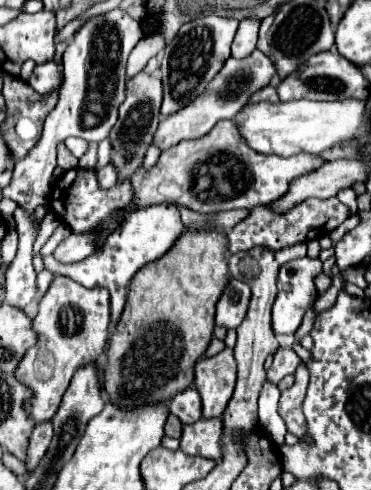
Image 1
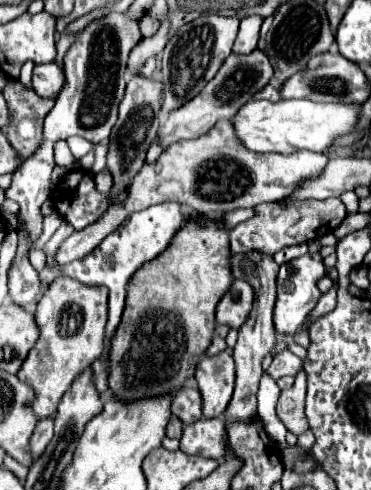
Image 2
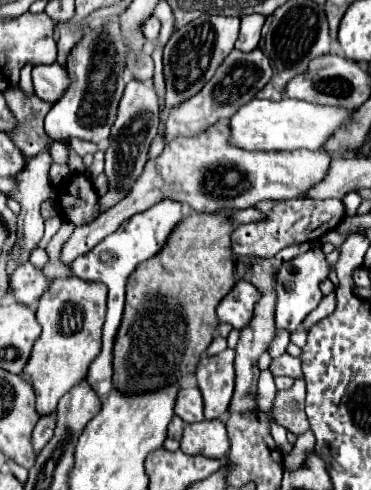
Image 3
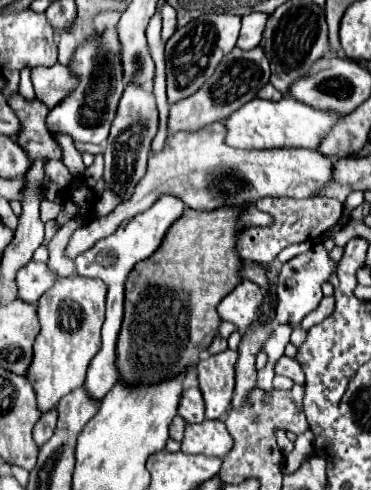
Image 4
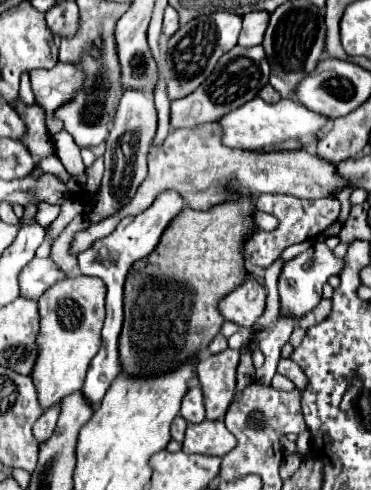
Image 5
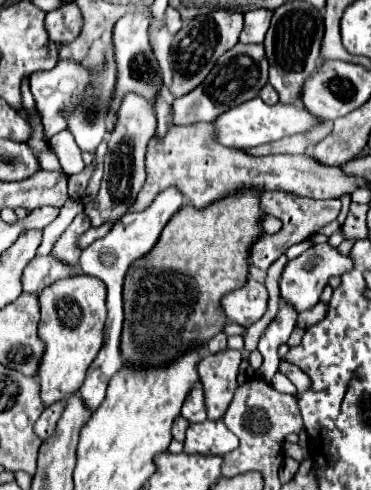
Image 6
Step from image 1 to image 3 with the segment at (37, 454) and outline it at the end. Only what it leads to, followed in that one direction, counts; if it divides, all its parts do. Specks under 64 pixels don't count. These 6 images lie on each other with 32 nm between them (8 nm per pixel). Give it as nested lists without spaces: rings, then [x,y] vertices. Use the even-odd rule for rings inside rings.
[[[48,414],[48,416],[40,416],[40,420],[34,426],[34,434],[32,434],[32,444],[36,448],[36,452],[40,452],[46,442],[52,438],[54,432],[54,424],[56,424],[56,416]]]

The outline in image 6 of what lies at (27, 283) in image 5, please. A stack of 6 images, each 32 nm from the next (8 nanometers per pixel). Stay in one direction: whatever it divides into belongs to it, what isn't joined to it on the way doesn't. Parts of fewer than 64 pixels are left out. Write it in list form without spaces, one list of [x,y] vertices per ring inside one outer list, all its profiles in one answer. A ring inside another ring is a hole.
[[[52,254],[36,256],[24,268],[22,286],[24,286],[24,292],[38,292],[40,294],[48,284],[68,278],[68,276],[74,276],[74,274],[76,274],[74,266],[64,264],[62,260],[54,258]]]

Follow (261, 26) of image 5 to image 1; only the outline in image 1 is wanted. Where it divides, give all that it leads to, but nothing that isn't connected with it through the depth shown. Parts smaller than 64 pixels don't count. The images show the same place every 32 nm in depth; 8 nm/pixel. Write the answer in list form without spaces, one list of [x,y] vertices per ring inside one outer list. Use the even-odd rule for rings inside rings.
[[[242,20],[240,22],[240,28],[238,28],[234,44],[232,44],[234,58],[244,58],[244,56],[252,54],[252,50],[256,48],[256,40],[258,40],[258,28],[260,28],[260,20]]]

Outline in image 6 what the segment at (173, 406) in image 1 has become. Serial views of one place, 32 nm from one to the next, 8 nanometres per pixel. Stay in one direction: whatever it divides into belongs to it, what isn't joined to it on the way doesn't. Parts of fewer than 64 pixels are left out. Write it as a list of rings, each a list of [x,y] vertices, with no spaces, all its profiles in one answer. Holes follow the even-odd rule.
[[[196,386],[192,388],[192,392],[188,394],[184,406],[182,406],[182,416],[188,422],[204,422],[206,420],[206,406],[204,406],[204,394],[202,388]]]

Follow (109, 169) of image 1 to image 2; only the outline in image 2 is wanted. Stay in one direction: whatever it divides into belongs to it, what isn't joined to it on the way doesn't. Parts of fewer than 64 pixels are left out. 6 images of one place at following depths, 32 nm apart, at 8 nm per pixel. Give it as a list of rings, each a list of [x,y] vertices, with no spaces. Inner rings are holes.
[[[106,169],[95,176],[95,183],[97,190],[101,193],[108,193],[114,184],[110,172]]]

